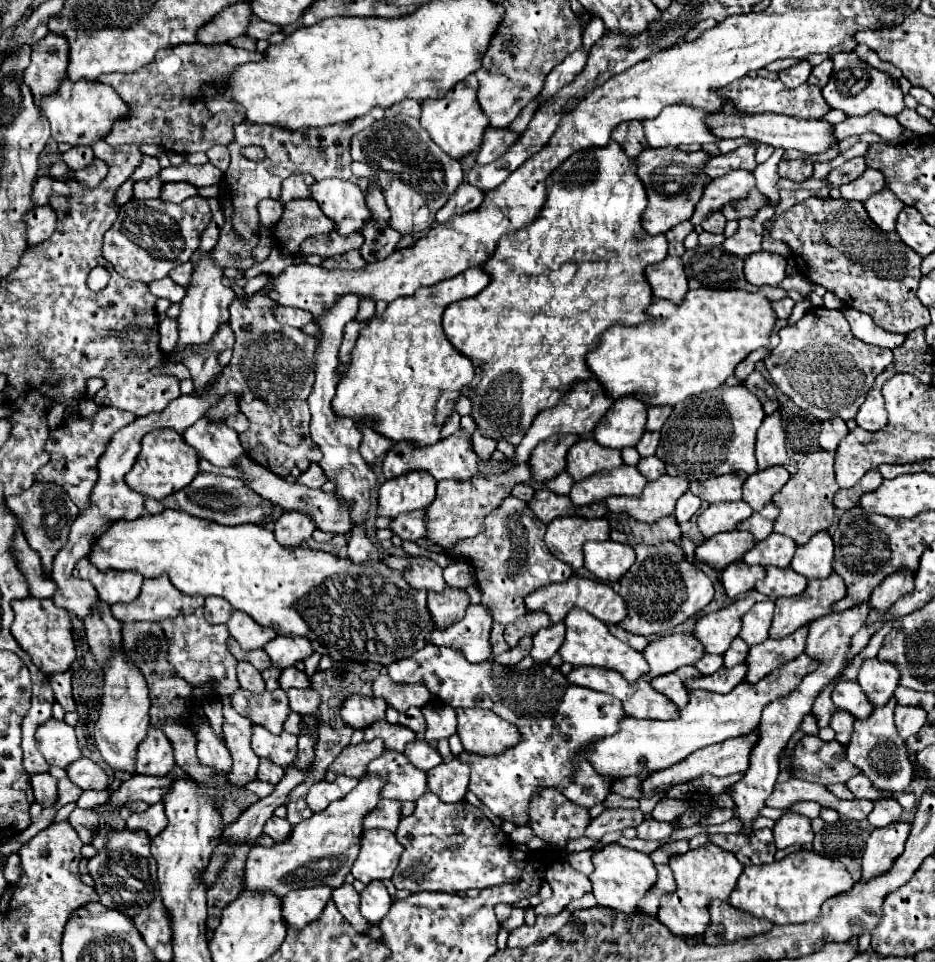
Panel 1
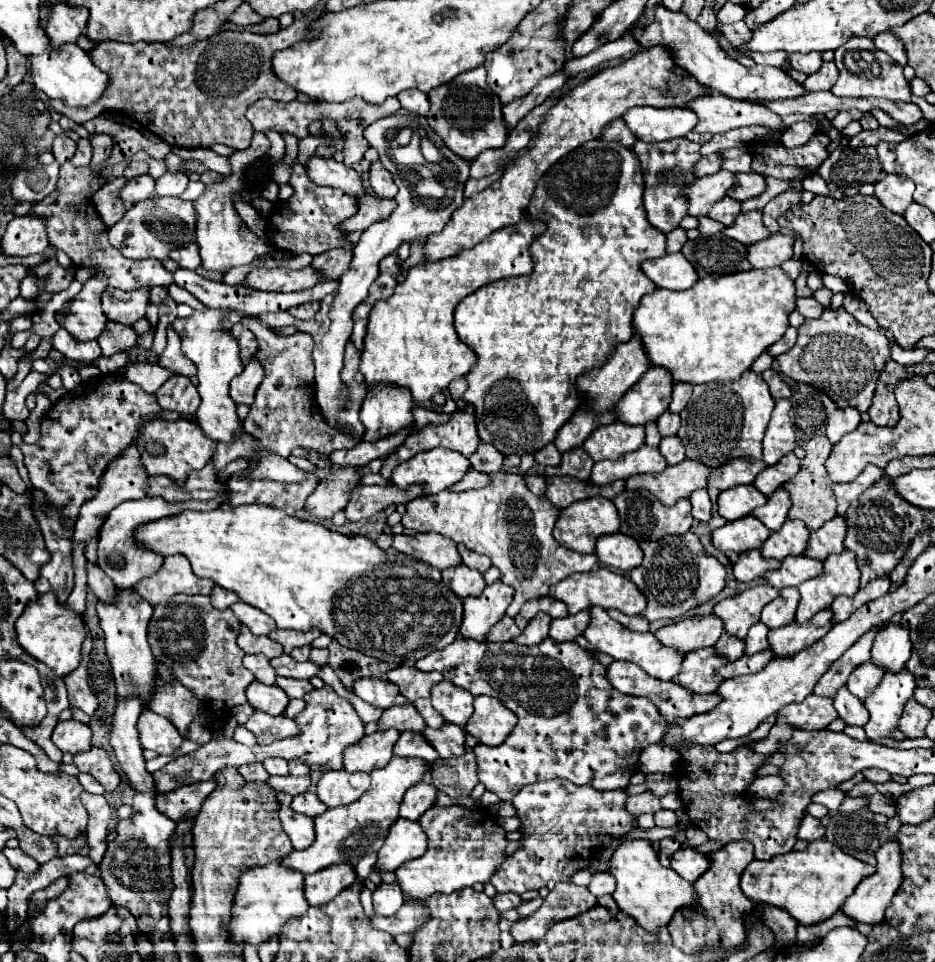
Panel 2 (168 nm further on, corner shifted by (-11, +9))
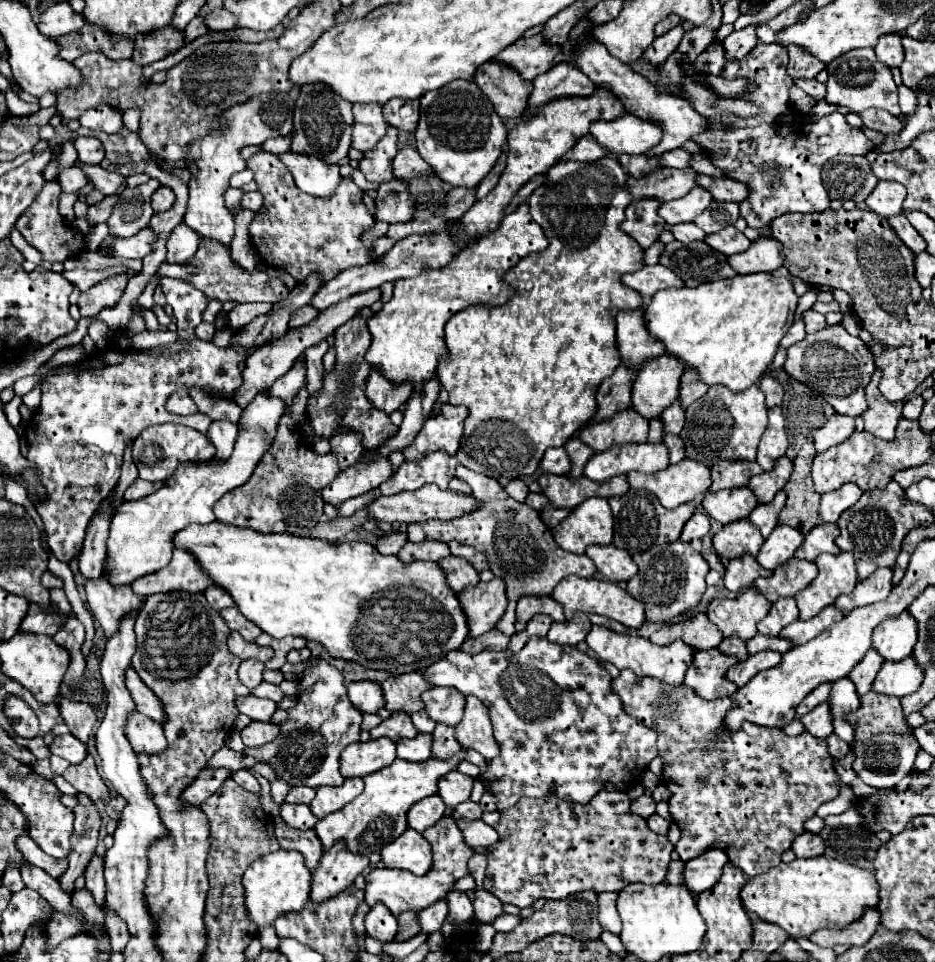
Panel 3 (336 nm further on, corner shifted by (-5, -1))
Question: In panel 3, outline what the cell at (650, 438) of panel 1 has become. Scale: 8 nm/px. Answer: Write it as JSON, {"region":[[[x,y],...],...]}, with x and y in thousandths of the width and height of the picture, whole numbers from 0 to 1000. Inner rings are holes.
{"region":[[[723,416],[721,420],[717,420],[717,424],[712,424],[712,426],[708,428],[708,437],[710,437],[710,449],[727,451],[727,447],[729,447],[732,441],[734,441],[732,426],[729,426],[727,416]]]}

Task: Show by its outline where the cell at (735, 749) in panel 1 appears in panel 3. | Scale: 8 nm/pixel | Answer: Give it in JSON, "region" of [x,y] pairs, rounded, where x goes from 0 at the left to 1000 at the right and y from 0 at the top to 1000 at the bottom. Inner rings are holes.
{"region":[[[881,730],[873,734],[868,740],[856,746],[856,751],[862,755],[862,761],[866,761],[873,767],[886,767],[892,761],[890,748],[888,748],[888,732]]]}

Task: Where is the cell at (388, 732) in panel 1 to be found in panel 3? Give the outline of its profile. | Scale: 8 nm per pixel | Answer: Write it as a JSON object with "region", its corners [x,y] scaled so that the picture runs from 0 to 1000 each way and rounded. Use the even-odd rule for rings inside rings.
{"region":[[[421,740],[415,748],[409,748],[406,755],[396,759],[398,767],[413,765],[413,767],[417,767],[421,771],[426,771],[430,767],[443,767],[445,763],[447,763],[447,759],[445,759],[445,755],[441,753],[441,748],[439,748],[439,744],[434,740]]]}

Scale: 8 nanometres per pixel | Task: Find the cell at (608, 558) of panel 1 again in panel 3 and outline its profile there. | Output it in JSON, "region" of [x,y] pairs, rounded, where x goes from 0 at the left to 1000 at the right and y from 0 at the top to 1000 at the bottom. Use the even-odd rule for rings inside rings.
{"region":[[[657,565],[631,568],[627,572],[627,578],[637,586],[640,595],[652,601],[655,605],[674,603],[680,597],[680,586],[674,580],[674,576],[670,572],[659,570]]]}

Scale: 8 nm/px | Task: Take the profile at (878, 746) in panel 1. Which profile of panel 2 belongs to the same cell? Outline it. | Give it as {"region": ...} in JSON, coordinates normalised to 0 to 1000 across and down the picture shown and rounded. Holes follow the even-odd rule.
{"region":[[[971,696],[945,701],[935,721],[924,728],[924,734],[930,740],[930,748],[924,755],[928,769],[954,767],[954,759],[960,757],[963,742],[969,730],[975,726],[978,715],[980,715],[978,703]]]}

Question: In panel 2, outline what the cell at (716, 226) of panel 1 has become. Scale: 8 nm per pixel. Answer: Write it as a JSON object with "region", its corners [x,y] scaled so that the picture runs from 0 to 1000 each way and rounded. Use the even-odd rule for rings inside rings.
{"region":[[[774,204],[774,206],[772,206],[766,214],[761,214],[759,220],[757,220],[759,227],[772,231],[774,235],[783,235],[783,231],[787,229],[789,222],[791,222],[791,210],[783,208],[783,206],[779,206],[779,204]]]}

